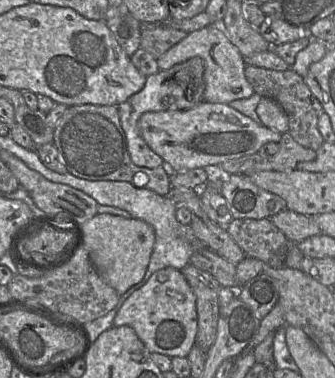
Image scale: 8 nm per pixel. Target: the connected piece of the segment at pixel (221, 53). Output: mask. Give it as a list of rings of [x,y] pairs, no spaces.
[[[211,24],[188,33],[184,39],[157,59],[157,65],[160,70],[166,70],[193,57],[200,57],[204,62],[205,91],[203,100],[205,102],[228,105],[234,100],[249,98],[255,93],[244,74],[246,67],[244,57],[231,43],[220,25]]]

